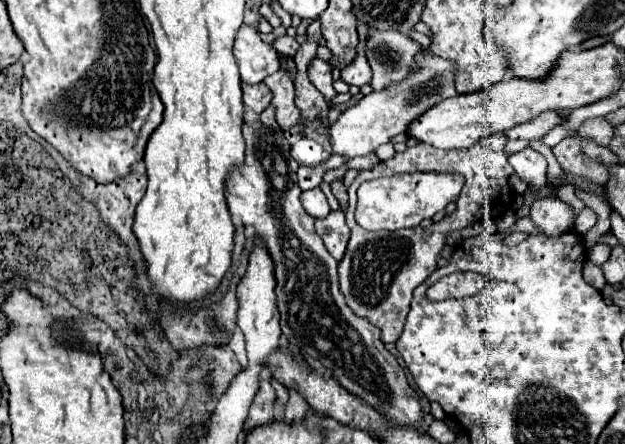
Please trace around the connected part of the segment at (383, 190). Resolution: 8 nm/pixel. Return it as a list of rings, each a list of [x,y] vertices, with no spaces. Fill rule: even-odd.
[[[411,172],[411,174],[399,174],[389,178],[377,178],[367,180],[357,190],[357,210],[355,220],[359,226],[367,230],[397,230],[397,228],[414,228],[419,226],[424,219],[432,219],[437,212],[445,210],[449,202],[455,202],[459,196],[459,188],[463,188],[461,174],[435,174],[435,172]]]

